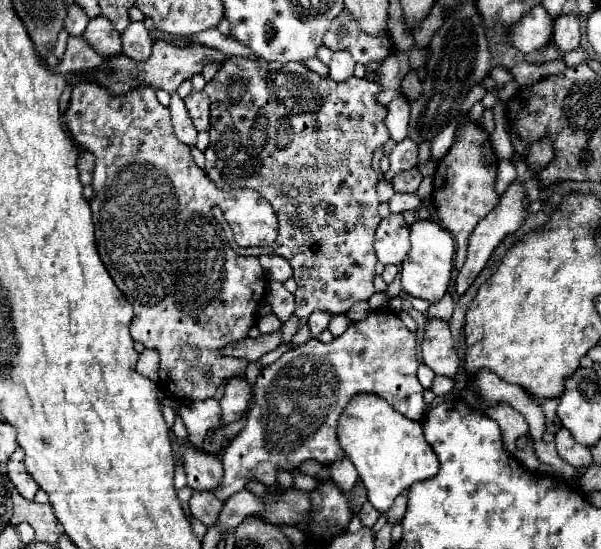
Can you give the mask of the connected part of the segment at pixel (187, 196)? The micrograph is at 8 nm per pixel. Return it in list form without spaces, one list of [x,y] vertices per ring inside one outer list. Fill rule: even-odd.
[[[77,82],[73,86],[71,92],[71,102],[67,112],[63,114],[63,122],[67,126],[67,130],[71,132],[73,140],[83,146],[85,150],[89,150],[91,154],[95,154],[95,170],[93,170],[93,190],[95,196],[89,202],[91,204],[91,214],[93,214],[93,224],[95,224],[95,242],[97,242],[97,252],[107,268],[107,272],[111,274],[113,282],[117,284],[117,288],[123,292],[123,296],[131,302],[131,306],[135,308],[135,316],[131,322],[131,338],[141,342],[145,348],[155,348],[161,356],[161,370],[159,370],[159,386],[167,396],[179,398],[179,400],[207,400],[215,394],[217,386],[233,376],[243,376],[245,368],[247,368],[247,360],[239,360],[239,358],[223,358],[219,354],[219,348],[223,344],[235,342],[239,338],[245,338],[249,328],[255,324],[257,320],[257,306],[259,302],[263,302],[265,292],[267,292],[267,278],[263,276],[263,270],[259,266],[257,258],[245,258],[239,256],[231,250],[227,236],[221,228],[221,224],[213,218],[211,214],[211,196],[209,194],[219,194],[219,188],[215,188],[215,184],[211,184],[211,180],[207,178],[207,174],[203,170],[197,168],[197,164],[191,158],[191,150],[187,150],[187,146],[183,142],[177,140],[173,128],[171,128],[171,116],[169,116],[169,108],[161,106],[155,98],[155,90],[149,86],[143,88],[135,88],[123,96],[113,96],[99,84],[95,82]]]

